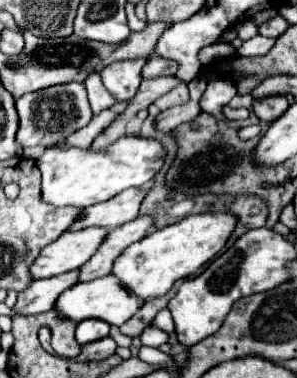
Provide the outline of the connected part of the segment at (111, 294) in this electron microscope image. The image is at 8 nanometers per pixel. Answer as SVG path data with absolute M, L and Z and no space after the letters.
M106 275L100 277L96 281L88 281L88 283L76 283L76 287L70 287L68 291L64 291L58 301L56 301L56 309L74 321L84 321L84 319L104 319L110 325L122 325L126 323L140 307L142 307L142 299L138 295L134 295L132 291L128 291L120 279L116 279L116 275Z

